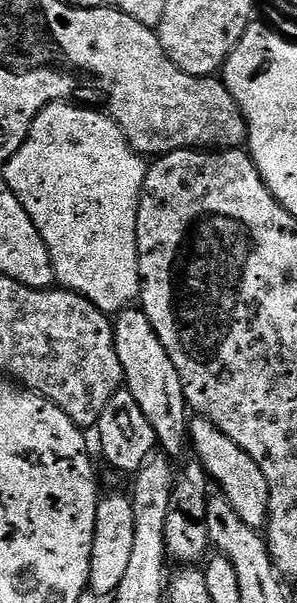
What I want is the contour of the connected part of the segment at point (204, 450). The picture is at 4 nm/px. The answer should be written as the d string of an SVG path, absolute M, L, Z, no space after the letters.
M198 416L189 423L189 433L192 435L192 448L198 452L197 461L202 463L207 475L219 482L221 493L225 494L232 508L244 520L244 524L255 528L265 527L270 509L268 508L268 484L260 472L260 468L246 451L239 448L222 429L206 416Z

